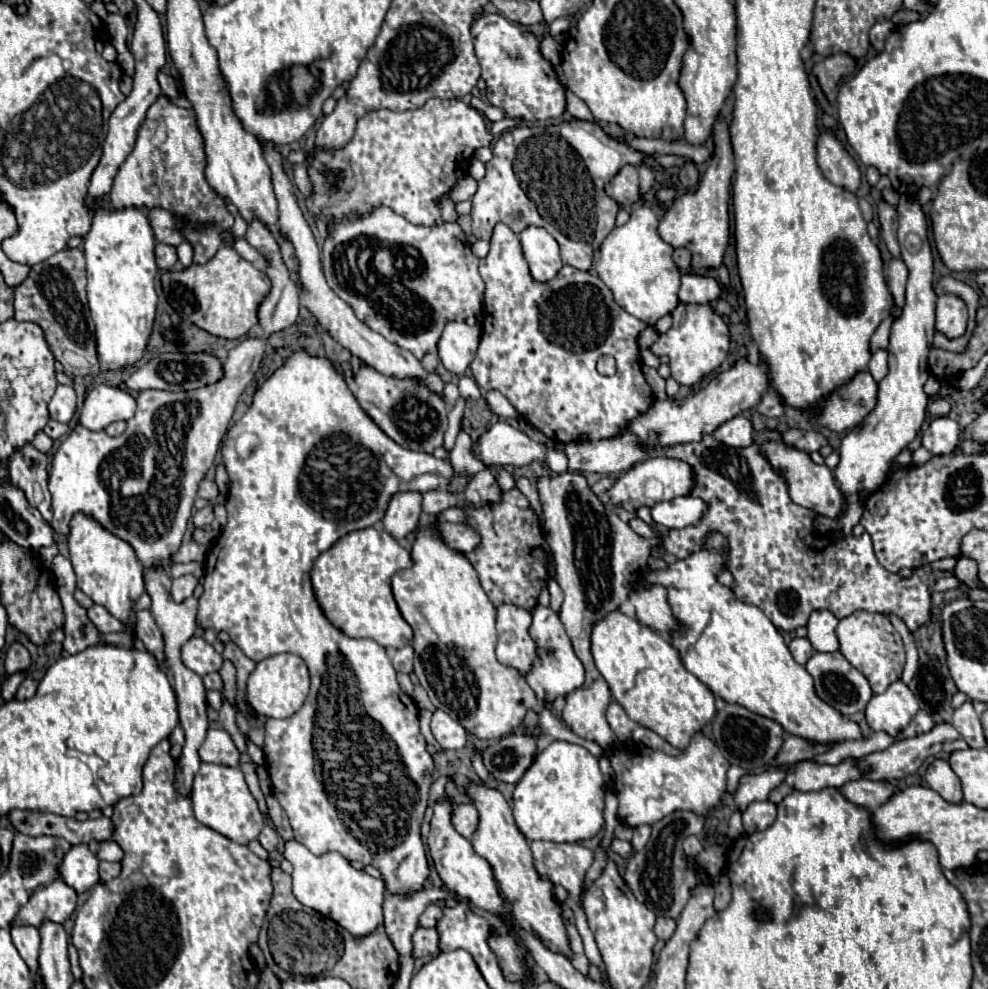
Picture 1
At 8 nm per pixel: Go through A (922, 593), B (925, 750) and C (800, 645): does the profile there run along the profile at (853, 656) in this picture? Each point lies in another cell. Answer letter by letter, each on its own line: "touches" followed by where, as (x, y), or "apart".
A: touches (863, 609)
B: apart
C: apart

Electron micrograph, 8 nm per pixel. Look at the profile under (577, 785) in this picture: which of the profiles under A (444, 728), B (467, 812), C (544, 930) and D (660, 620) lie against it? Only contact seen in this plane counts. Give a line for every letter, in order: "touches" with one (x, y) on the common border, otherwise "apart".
A: apart
B: apart
C: touches (517, 825)
D: apart

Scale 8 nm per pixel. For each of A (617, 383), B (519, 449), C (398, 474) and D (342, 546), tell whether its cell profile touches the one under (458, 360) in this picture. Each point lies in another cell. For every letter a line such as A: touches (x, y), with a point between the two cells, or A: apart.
A: touches (476, 348)
B: apart
C: apart
D: apart

